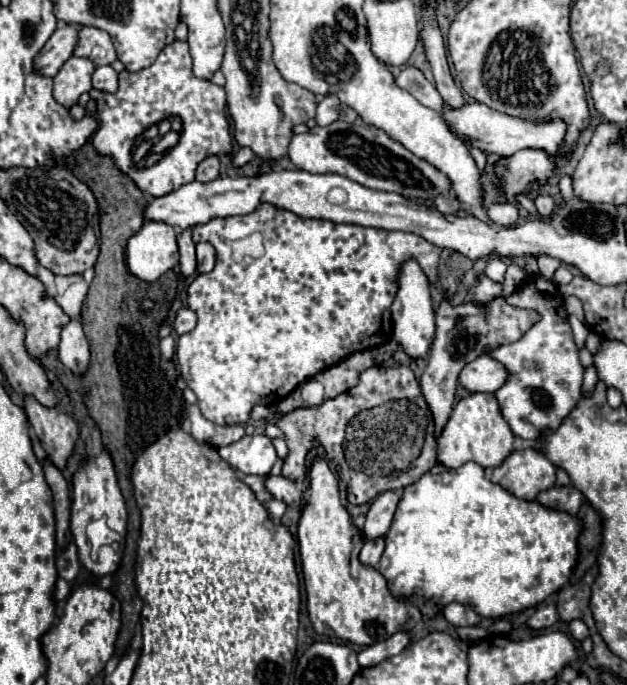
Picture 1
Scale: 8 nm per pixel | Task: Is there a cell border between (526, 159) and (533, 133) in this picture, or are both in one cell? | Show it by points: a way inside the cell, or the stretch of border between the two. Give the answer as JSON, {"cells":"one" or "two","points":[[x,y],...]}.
{"cells":"two","points":[[502,159],[526,149],[542,150],[554,158],[556,166]]}

